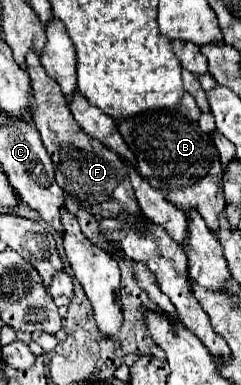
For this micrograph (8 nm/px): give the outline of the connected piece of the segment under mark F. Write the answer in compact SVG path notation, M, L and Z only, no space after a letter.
M37 52L27 54L25 64L27 64L25 70L31 78L31 88L33 88L31 92L33 122L41 134L47 154L51 156L55 164L55 180L63 188L67 200L75 202L81 210L87 210L93 216L101 216L101 218L113 218L119 212L131 212L139 216L141 210L135 200L133 188L129 184L127 166L123 164L123 160L115 152L111 152L107 146L103 146L99 140L87 136L79 128L79 124L75 122L65 102L65 96L59 84L55 84L55 80L47 76L45 68L39 62Z

